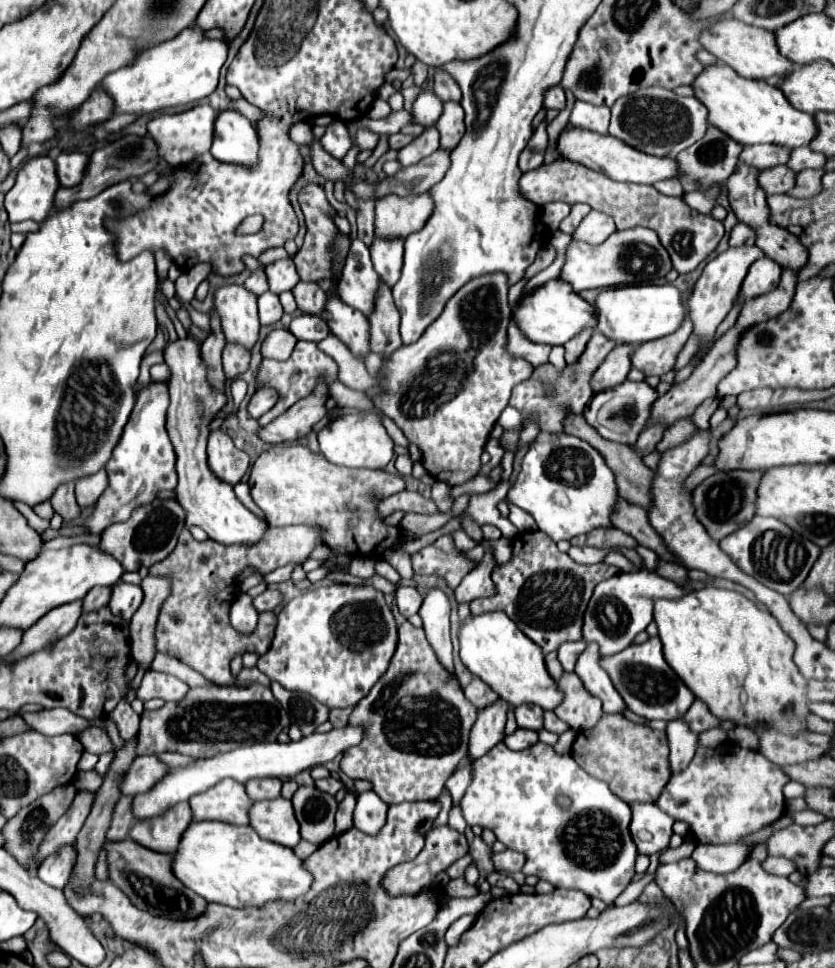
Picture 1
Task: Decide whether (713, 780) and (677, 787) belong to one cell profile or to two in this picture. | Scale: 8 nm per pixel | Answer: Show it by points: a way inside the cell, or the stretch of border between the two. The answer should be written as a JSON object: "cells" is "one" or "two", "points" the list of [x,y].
{"cells":"one","points":[[708,787]]}

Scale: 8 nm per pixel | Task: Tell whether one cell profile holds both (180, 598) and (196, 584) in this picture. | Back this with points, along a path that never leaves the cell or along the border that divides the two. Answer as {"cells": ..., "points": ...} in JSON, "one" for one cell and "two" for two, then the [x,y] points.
{"cells":"one","points":[[188,592]]}

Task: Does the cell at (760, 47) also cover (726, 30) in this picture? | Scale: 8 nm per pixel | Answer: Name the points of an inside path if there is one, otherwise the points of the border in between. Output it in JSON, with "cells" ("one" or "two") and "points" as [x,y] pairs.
{"cells":"one","points":[[743,41]]}

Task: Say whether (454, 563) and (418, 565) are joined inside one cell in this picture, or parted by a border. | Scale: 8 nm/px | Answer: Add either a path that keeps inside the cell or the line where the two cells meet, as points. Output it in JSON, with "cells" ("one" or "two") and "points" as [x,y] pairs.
{"cells":"one","points":[[436,562]]}

